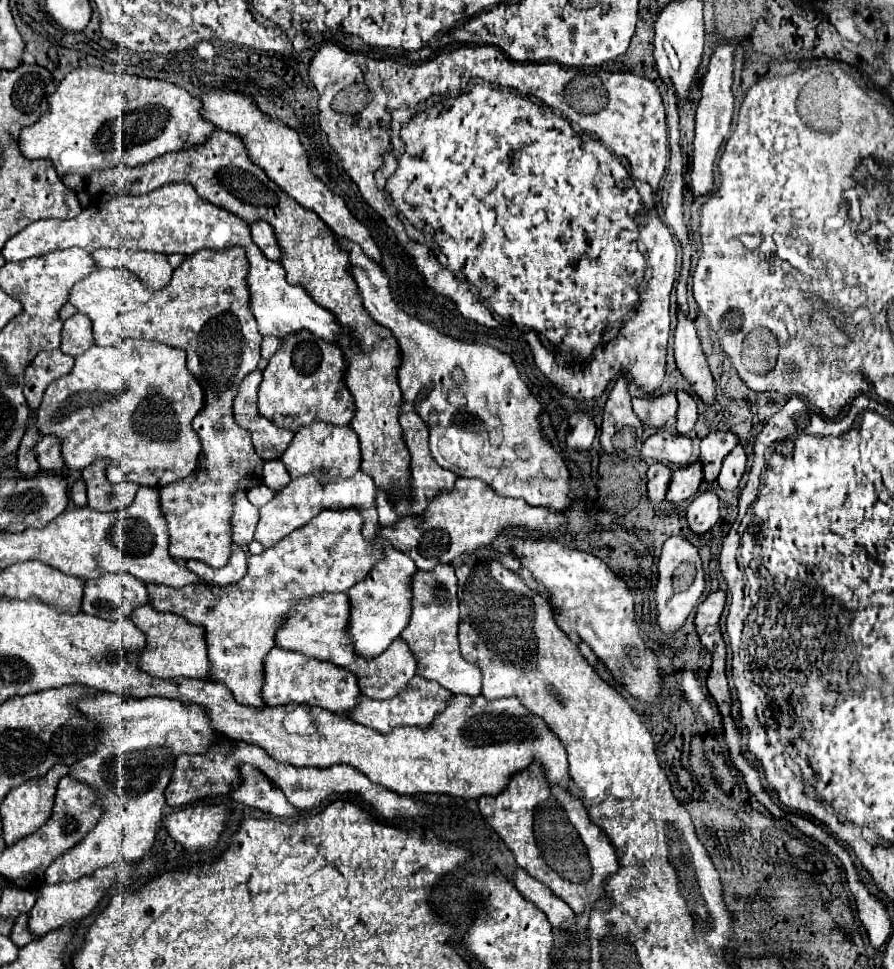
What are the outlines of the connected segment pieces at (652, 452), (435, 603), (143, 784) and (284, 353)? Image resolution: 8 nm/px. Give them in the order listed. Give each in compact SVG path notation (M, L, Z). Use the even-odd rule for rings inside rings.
M658 430L650 436L642 446L642 456L662 462L672 470L680 470L688 466L692 454L692 442L688 436L670 434L666 430Z
M450 564L436 566L430 572L416 570L412 578L412 616L408 626L402 630L400 638L406 640L410 652L418 662L418 676L436 680L454 694L478 696L482 688L480 670L464 662L458 648L458 598L456 598L458 580Z
M100 694L98 698L82 698L78 702L78 708L88 714L92 720L98 720L102 724L102 732L98 738L98 748L96 752L88 754L80 762L74 764L72 768L72 778L82 780L96 788L96 792L102 796L100 804L104 808L104 814L96 828L86 834L86 838L68 850L64 856L54 860L48 870L46 870L46 882L56 884L56 882L74 882L82 876L94 874L98 868L114 866L114 864L138 864L142 856L152 848L154 836L158 830L158 822L162 816L162 806L166 804L164 800L164 790L170 782L174 762L180 754L206 754L220 742L220 736L212 726L210 718L206 718L206 708L200 708L198 704L190 702L176 702L168 698L130 698L130 696L116 696L116 694Z
M308 330L288 334L280 348L268 360L264 380L258 392L258 412L280 428L296 432L314 420L346 426L354 416L354 402L344 384L342 372L346 368L344 356L336 344L326 342Z

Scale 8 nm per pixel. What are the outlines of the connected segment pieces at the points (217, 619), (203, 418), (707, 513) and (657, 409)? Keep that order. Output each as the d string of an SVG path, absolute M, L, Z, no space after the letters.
M354 508L348 510L322 510L314 520L306 524L306 528L294 530L288 536L280 540L276 546L266 548L258 556L248 556L248 572L242 578L242 582L236 582L234 586L184 586L184 588L168 588L162 584L146 584L146 590L150 594L150 604L154 610L160 612L172 612L190 624L200 624L206 628L206 646L208 646L208 660L210 660L210 672L206 680L222 682L226 684L236 702L248 704L248 706L262 706L260 688L262 688L262 662L268 650L274 646L274 632L278 630L282 618L288 612L288 606L300 598L316 596L320 592L346 592L350 586L354 586L358 580L362 580L368 570L382 558L382 552L368 544L362 534L362 518Z
M226 248L220 252L214 250L202 250L198 254L188 256L172 274L172 280L158 292L152 292L148 286L144 286L136 274L130 270L120 268L96 268L94 274L88 274L84 280L76 282L70 292L70 304L86 314L92 320L94 328L94 344L98 346L112 346L112 340L118 338L144 338L152 342L160 342L172 348L184 348L186 352L186 366L194 374L194 378L204 388L204 408L196 414L192 426L202 442L202 462L200 470L188 478L182 478L180 482L174 482L172 486L160 488L160 508L164 512L164 518L168 520L168 534L170 534L170 554L174 558L202 558L212 568L220 568L230 558L230 516L232 516L232 494L236 488L250 490L252 486L258 486L262 482L262 466L264 460L256 454L250 432L246 428L240 428L234 422L232 402L238 390L238 384L246 374L256 370L256 364L260 360L260 342L262 334L258 332L258 326L254 322L254 316L248 308L248 260L242 248Z
M712 492L700 494L686 510L686 524L692 534L702 536L718 522L718 496Z
M664 394L658 398L634 398L632 404L634 404L636 416L654 428L662 428L662 426L674 422L676 408L678 408L674 394Z

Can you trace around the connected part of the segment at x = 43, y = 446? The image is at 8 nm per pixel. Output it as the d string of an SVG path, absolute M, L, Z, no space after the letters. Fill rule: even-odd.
M42 436L34 446L34 454L44 472L60 472L64 466L60 456L60 440L54 436Z

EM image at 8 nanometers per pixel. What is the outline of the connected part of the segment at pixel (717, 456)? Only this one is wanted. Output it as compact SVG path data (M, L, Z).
M710 432L706 438L702 438L700 444L700 462L702 462L702 472L704 472L704 482L710 484L716 480L722 460L734 446L738 444L738 438L732 432Z

